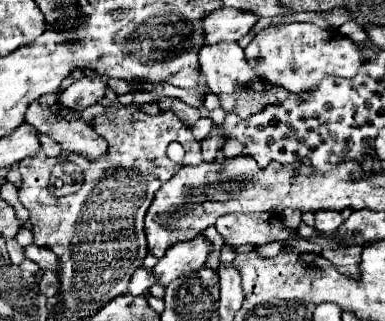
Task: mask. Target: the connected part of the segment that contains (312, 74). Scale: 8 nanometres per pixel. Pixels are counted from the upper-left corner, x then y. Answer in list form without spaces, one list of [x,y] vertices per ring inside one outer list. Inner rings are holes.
[[[307,22],[271,26],[259,32],[245,48],[245,58],[259,76],[273,84],[281,84],[291,92],[305,92],[307,88],[315,88],[315,84],[319,84],[325,74],[351,78],[363,62],[359,56],[359,46],[353,40],[331,34],[331,30],[323,30]]]

